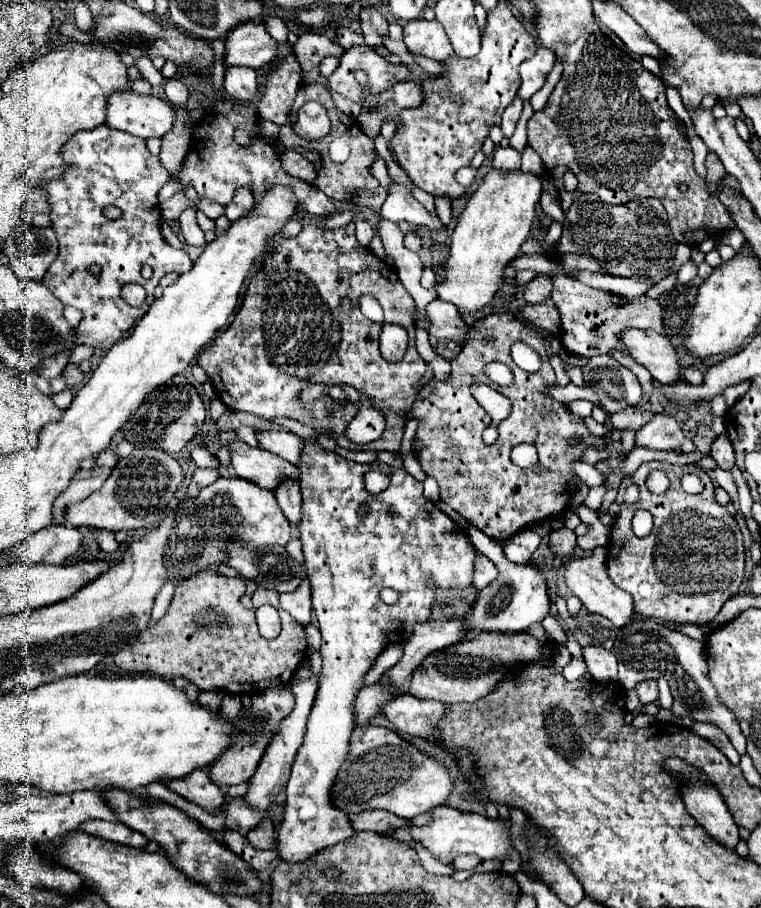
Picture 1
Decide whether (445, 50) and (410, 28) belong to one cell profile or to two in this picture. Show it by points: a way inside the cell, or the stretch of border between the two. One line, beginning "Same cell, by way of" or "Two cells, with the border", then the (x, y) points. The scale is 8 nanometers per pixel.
Same cell, by way of (436, 35)

